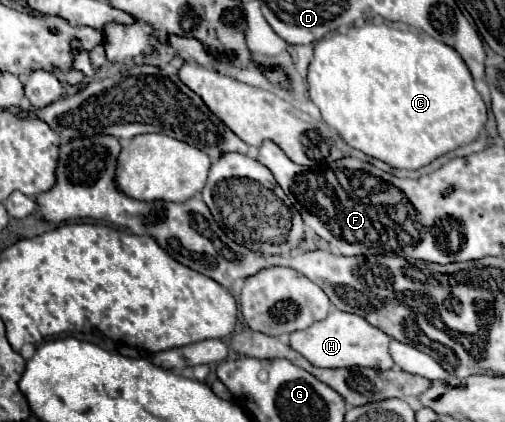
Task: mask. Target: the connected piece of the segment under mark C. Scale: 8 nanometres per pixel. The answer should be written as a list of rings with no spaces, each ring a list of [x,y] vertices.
[[[364,24],[346,34],[334,34],[314,44],[314,58],[308,64],[308,94],[322,112],[324,122],[356,150],[378,158],[394,168],[416,170],[434,158],[470,144],[486,122],[486,106],[460,54],[426,32],[402,32],[386,24]]]

